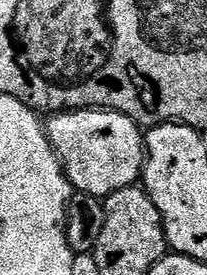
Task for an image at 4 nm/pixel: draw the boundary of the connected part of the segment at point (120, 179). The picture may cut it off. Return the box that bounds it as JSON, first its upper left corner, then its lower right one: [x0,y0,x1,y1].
[44,110,146,198]

